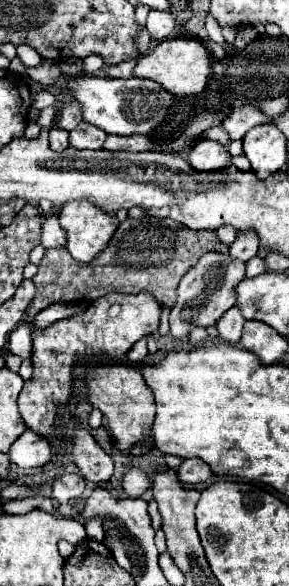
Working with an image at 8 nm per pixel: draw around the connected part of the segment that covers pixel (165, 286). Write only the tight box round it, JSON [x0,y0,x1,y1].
[27,219,229,315]

